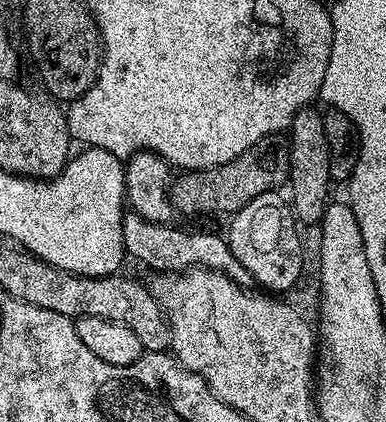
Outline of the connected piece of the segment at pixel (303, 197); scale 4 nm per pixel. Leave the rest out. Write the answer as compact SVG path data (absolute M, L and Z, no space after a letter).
M314 107L299 109L293 121L290 122L289 137L288 160L290 163L290 175L288 189L294 192L292 212L299 222L307 221L308 224L317 226L326 213L327 204L331 200L330 185L332 186L330 143L326 138L326 122L323 114L321 112L318 114Z

